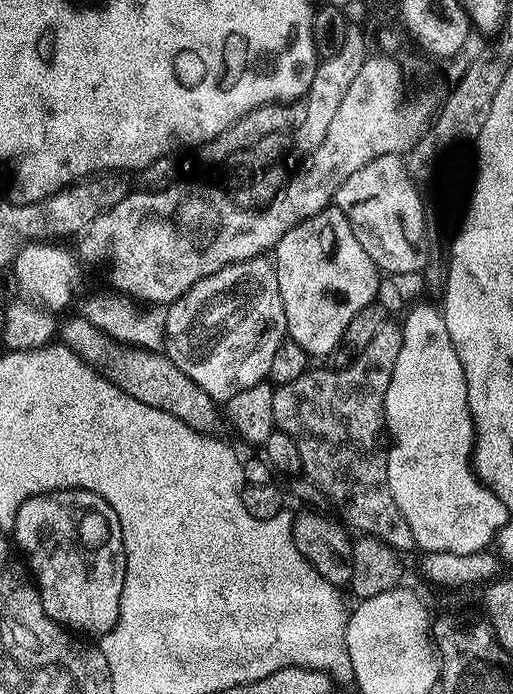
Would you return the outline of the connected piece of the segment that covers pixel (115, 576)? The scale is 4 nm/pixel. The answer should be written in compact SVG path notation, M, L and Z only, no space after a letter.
M81 488L31 496L22 502L11 535L16 536L15 547L22 553L40 590L42 610L54 622L92 638L105 636L115 627L126 578L126 550L118 514L101 496Z

